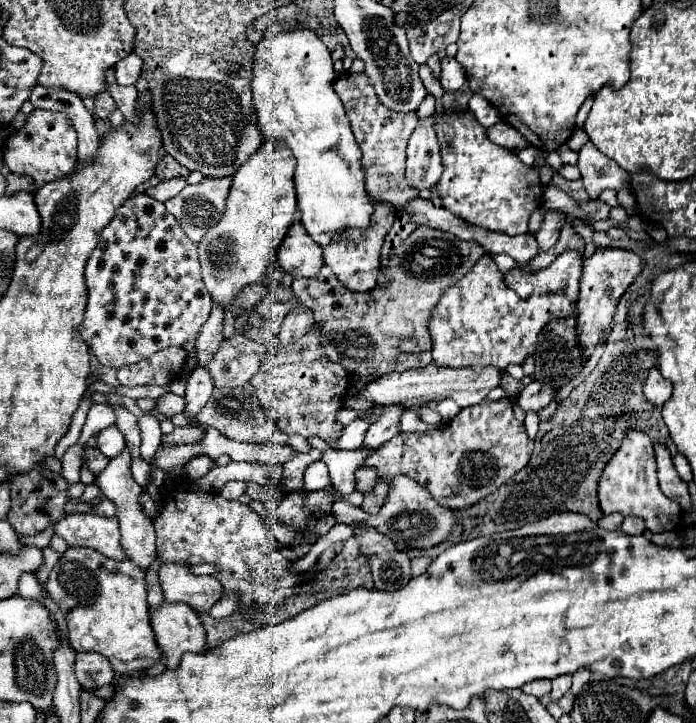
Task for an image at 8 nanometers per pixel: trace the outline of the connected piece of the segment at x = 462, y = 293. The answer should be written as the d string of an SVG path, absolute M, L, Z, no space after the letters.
M489 255L479 259L475 267L459 279L459 283L447 287L447 291L441 295L439 303L435 305L435 311L429 319L429 335L433 341L433 363L439 367L495 367L499 371L505 371L509 365L523 365L527 357L535 355L537 337L539 333L551 323L551 321L563 321L571 317L573 313L573 301L565 295L551 293L547 289L535 289L527 299L517 297L513 289L509 289L503 283L501 271L493 263Z

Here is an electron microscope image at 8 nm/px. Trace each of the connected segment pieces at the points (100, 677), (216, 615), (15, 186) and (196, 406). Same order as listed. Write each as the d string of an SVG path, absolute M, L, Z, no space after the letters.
M77 653L75 677L83 689L99 689L115 681L115 671L109 661L97 653Z
M230 594L227 597L222 597L209 611L209 614L214 619L222 619L232 615L238 610L240 598L236 594Z
M11 173L7 177L7 191L15 193L15 191L27 191L27 193L33 193L35 191L35 185L31 181L31 177L19 177L15 173Z
M195 367L193 373L187 379L187 391L185 391L185 409L183 415L189 419L191 425L197 425L197 413L203 409L207 399L211 397L213 381L205 367Z

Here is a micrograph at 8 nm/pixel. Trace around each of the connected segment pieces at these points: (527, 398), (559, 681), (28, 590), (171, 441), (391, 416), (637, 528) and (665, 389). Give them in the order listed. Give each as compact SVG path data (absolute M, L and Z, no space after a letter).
M531 381L523 393L517 397L515 403L521 405L521 409L525 411L539 411L543 407L547 407L555 397L555 389L549 383L541 383L541 381Z
M561 675L553 681L553 689L551 689L551 701L559 701L559 697L563 693L567 693L571 689L571 675Z
M23 573L23 577L19 579L19 595L43 601L43 589L41 589L41 585L37 581L37 575Z
M177 427L173 433L163 435L163 445L183 445L199 443L205 437L203 427Z
M381 407L383 413L379 419L367 429L363 447L369 451L377 451L385 441L395 437L399 433L399 417L405 411L403 407Z
M627 517L623 523L621 523L621 531L627 533L627 535L641 535L645 531L645 523L637 517Z
M651 369L643 387L645 397L653 403L653 405L663 405L669 397L671 397L671 381L665 379L663 375L659 375L657 369Z

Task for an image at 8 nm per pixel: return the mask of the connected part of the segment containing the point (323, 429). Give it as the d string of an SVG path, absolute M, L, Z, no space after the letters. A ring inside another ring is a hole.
M313 327L299 341L287 347L281 345L277 349L271 349L265 355L259 371L245 385L251 385L255 395L257 393L259 403L261 401L261 409L267 417L267 423L273 425L271 427L273 431L281 431L287 440L292 435L303 435L303 437L317 435L329 445L333 445L343 433L343 427L335 421L335 415L342 408L342 401L348 391L349 374L342 365L337 365L325 357L323 345L319 343L319 335L321 329ZM329 377L339 377L339 379L335 381Z

